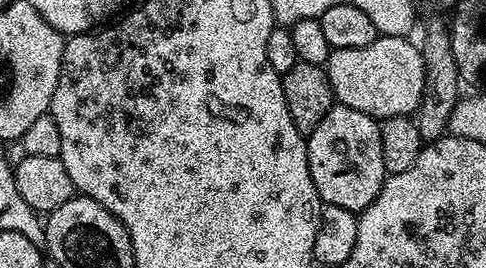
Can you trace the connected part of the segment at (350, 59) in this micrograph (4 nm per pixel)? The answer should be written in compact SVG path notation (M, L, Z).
M379 35L368 47L331 49L324 68L335 102L356 107L356 111L364 111L364 115L375 119L411 116L426 86L426 68L421 48L410 40L409 36Z

